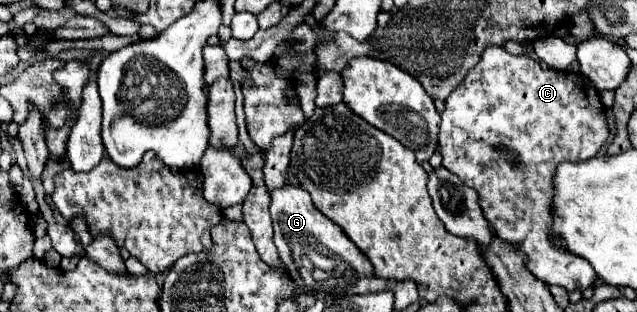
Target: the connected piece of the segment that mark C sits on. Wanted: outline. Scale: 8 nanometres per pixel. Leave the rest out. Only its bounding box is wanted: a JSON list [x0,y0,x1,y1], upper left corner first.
[438,45,608,291]

